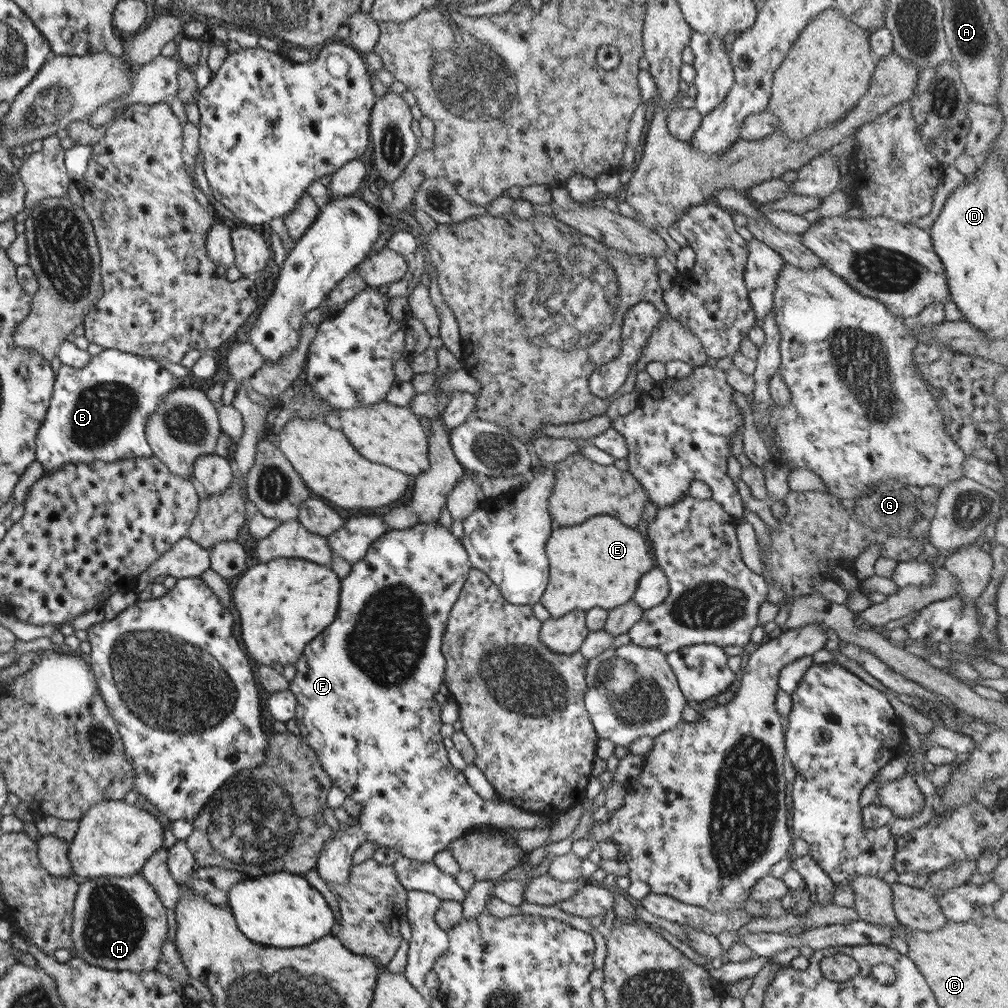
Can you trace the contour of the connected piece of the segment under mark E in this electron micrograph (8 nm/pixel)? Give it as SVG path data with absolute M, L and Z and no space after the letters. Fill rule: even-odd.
M596 515L571 527L553 528L544 546L548 582L539 603L551 618L559 618L570 610L585 612L599 607L608 611L630 601L638 578L653 567L645 539L640 530L625 527L608 515Z

